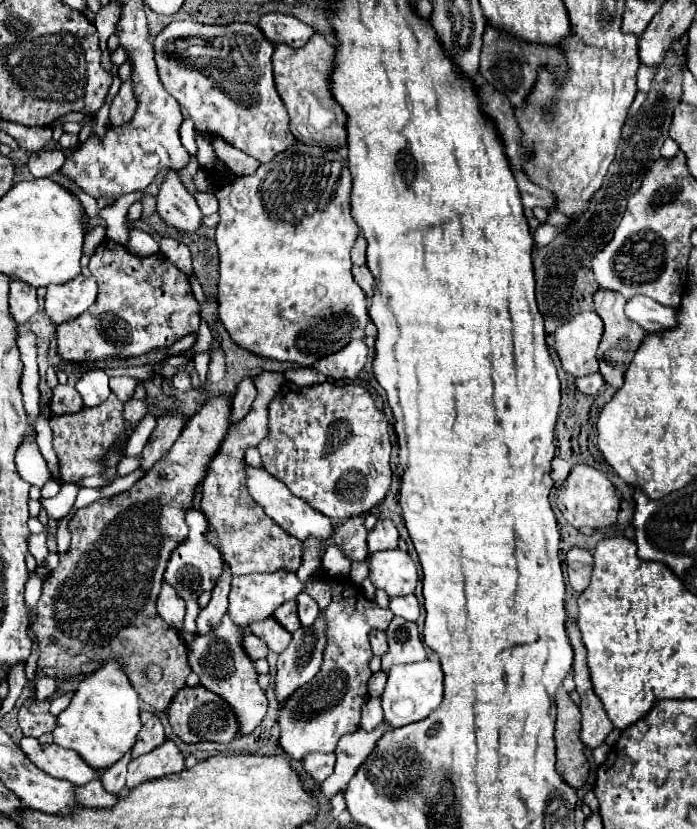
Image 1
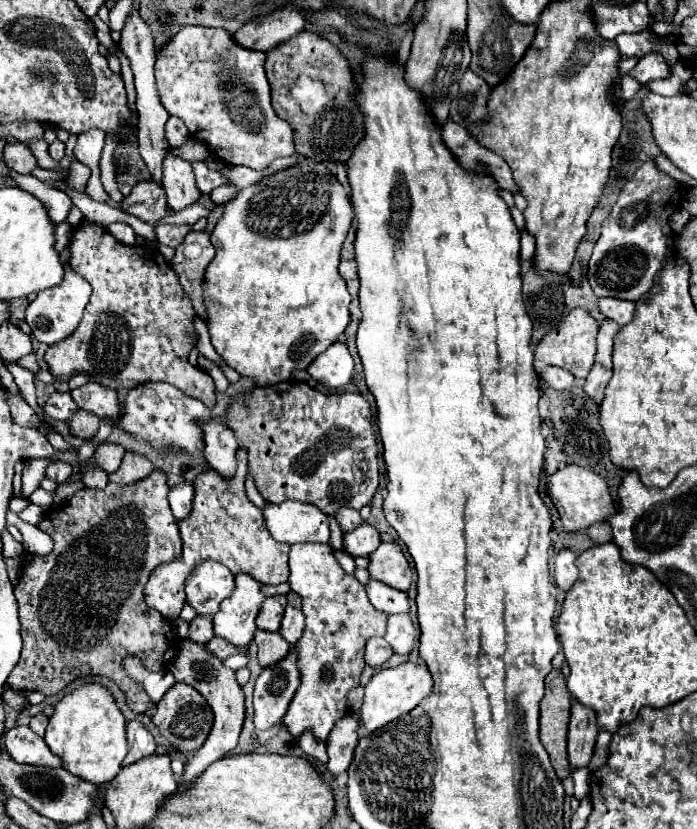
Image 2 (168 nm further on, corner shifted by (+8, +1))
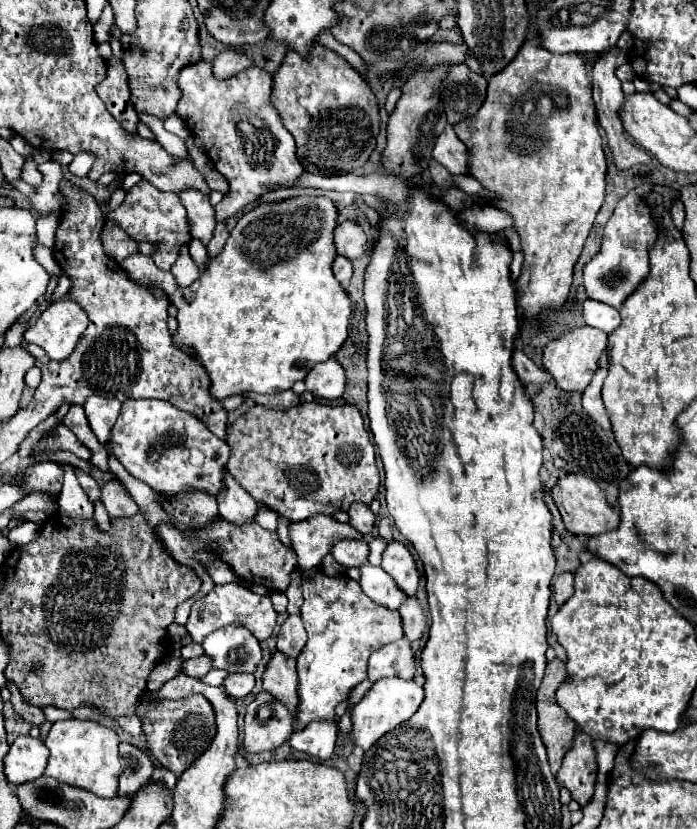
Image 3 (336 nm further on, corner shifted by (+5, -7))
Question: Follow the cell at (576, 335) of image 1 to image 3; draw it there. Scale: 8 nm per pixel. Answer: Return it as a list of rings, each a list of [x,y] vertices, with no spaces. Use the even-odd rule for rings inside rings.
[[[581,326],[581,328],[571,328],[569,332],[561,334],[553,342],[549,342],[543,348],[543,368],[553,374],[557,386],[567,392],[583,392],[587,384],[591,382],[593,372],[597,370],[597,362],[601,352],[607,348],[607,334],[603,330],[591,328],[591,326]]]

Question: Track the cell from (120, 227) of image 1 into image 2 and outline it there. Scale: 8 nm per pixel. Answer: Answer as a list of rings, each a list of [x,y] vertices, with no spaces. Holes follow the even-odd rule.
[[[9,170],[9,173],[18,188],[30,192],[34,198],[38,198],[42,202],[42,206],[46,208],[46,214],[48,214],[48,218],[50,218],[50,222],[54,226],[66,220],[72,202],[70,202],[70,198],[64,192],[48,186],[46,182],[34,178],[32,174],[20,175],[13,170]]]

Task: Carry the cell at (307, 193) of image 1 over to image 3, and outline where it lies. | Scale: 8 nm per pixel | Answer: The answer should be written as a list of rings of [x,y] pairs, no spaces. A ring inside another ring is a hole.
[[[301,196],[271,204],[257,204],[251,212],[245,212],[237,220],[223,252],[215,256],[209,266],[201,270],[201,276],[187,288],[177,286],[171,272],[159,270],[151,258],[143,254],[141,262],[133,258],[123,260],[123,268],[137,282],[165,290],[169,300],[177,306],[179,330],[173,336],[173,344],[195,348],[213,382],[211,394],[217,400],[243,392],[279,394],[289,390],[297,380],[303,380],[317,362],[331,358],[349,334],[351,300],[331,270],[337,256],[333,242],[337,216],[337,206],[323,196],[311,200],[309,204],[303,204]]]

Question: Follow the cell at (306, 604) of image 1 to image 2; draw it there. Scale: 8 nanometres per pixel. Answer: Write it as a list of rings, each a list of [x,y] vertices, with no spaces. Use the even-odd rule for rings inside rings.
[[[286,606],[286,612],[284,612],[284,618],[282,618],[282,624],[280,624],[280,634],[284,640],[288,640],[290,644],[296,644],[302,636],[302,630],[304,630],[304,614],[302,610],[298,608],[292,608],[292,606]]]

